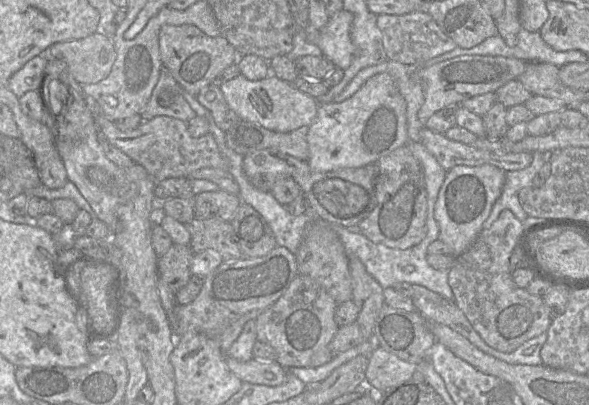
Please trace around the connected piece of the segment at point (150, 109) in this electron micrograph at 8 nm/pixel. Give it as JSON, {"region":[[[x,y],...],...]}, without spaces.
{"region":[[[162,65],[158,82],[140,115],[143,121],[149,121],[157,116],[170,116],[187,123],[197,114],[184,98],[183,88],[169,69]]]}

